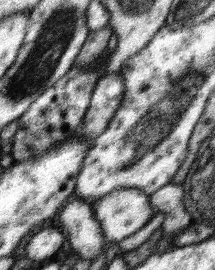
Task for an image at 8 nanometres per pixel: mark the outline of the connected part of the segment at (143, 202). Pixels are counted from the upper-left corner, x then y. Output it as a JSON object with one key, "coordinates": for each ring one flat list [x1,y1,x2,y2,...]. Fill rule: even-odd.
{"coordinates":[[136,188,118,189,90,203,108,243,118,243,140,231,156,214,149,195]]}

